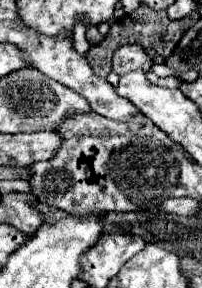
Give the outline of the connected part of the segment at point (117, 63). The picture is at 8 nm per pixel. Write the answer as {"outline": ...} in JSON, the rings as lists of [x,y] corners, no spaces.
{"outline":[[[124,45],[112,57],[112,69],[118,75],[124,75],[126,71],[138,69],[138,67],[148,71],[150,65],[152,65],[152,61],[150,61],[148,53],[140,45]]]}

